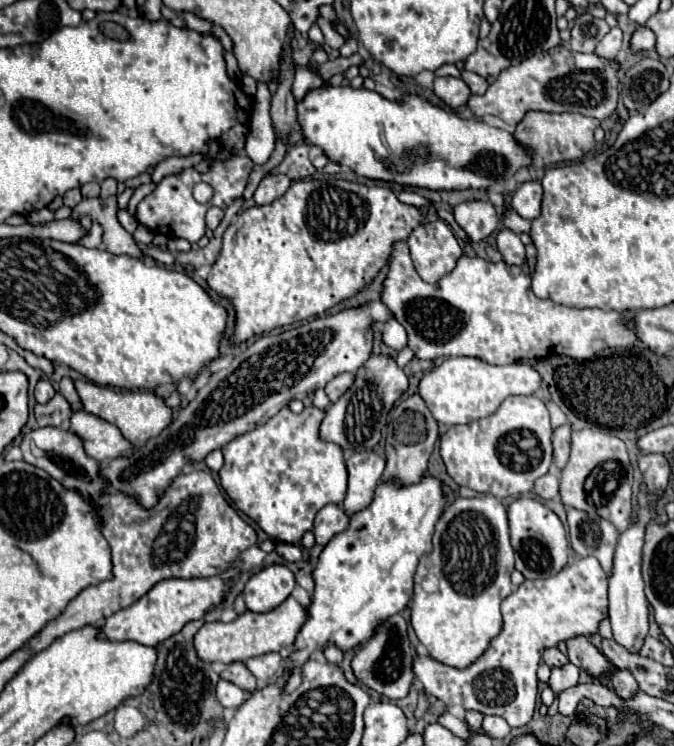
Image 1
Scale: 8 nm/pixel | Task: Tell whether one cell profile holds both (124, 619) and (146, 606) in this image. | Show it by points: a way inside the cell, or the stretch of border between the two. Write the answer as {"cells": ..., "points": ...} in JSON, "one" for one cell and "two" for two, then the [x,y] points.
{"cells":"one","points":[[135,614]]}

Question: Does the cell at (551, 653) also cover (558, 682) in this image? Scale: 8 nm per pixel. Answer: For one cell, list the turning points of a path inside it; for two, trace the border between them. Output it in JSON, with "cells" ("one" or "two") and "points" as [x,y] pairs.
{"cells":"two","points":[[549,670],[561,668],[562,666],[564,666],[564,664],[568,664],[569,661]]}

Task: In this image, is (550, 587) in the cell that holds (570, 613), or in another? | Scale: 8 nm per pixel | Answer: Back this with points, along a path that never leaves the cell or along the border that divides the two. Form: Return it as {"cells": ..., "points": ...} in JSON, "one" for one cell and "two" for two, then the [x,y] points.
{"cells":"one","points":[[556,601]]}

